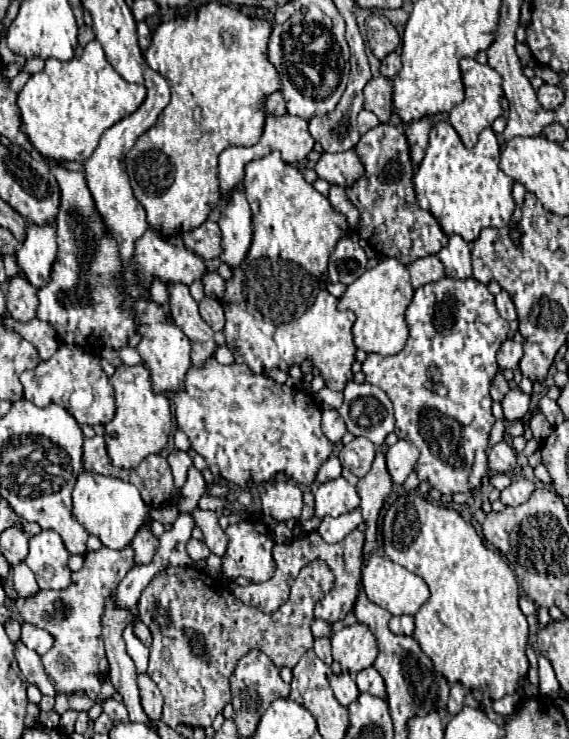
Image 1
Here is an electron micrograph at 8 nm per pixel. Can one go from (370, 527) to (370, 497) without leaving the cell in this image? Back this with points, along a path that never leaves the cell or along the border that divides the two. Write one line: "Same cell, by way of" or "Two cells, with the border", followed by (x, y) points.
Same cell, by way of (371, 522)

